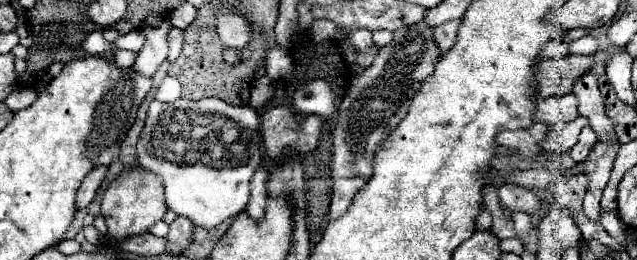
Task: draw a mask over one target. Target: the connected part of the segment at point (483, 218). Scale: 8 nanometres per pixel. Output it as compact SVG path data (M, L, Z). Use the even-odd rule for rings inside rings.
M484 204L480 206L480 214L476 216L474 224L476 224L476 230L488 230L492 226L492 214L488 212L488 208Z

